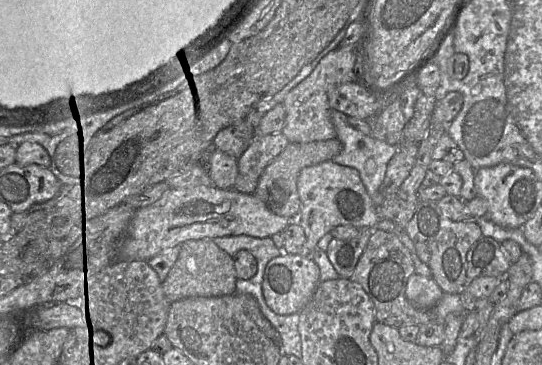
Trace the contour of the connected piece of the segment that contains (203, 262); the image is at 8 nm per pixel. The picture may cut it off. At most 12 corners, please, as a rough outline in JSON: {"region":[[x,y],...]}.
{"region":[[210,238],[181,243],[169,302],[236,293],[234,259]]}

